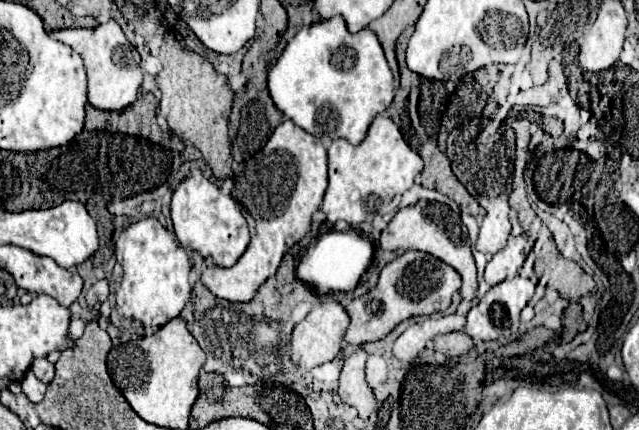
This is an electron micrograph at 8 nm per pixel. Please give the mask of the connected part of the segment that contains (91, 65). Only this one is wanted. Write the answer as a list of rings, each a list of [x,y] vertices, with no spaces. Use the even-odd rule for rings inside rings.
[[[115,20],[97,28],[67,28],[51,32],[51,38],[71,46],[85,62],[89,80],[89,104],[99,110],[123,110],[137,100],[137,90],[143,82],[139,66],[139,54],[125,38],[121,26]]]

